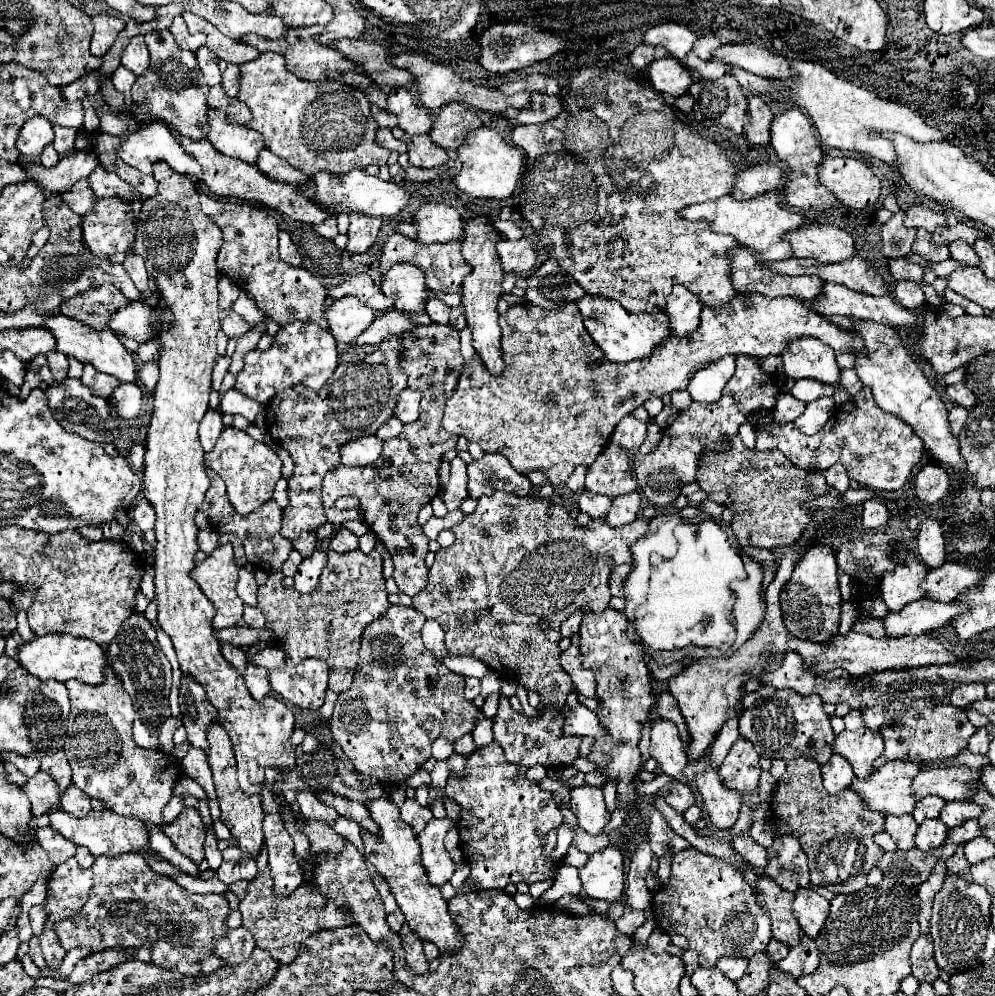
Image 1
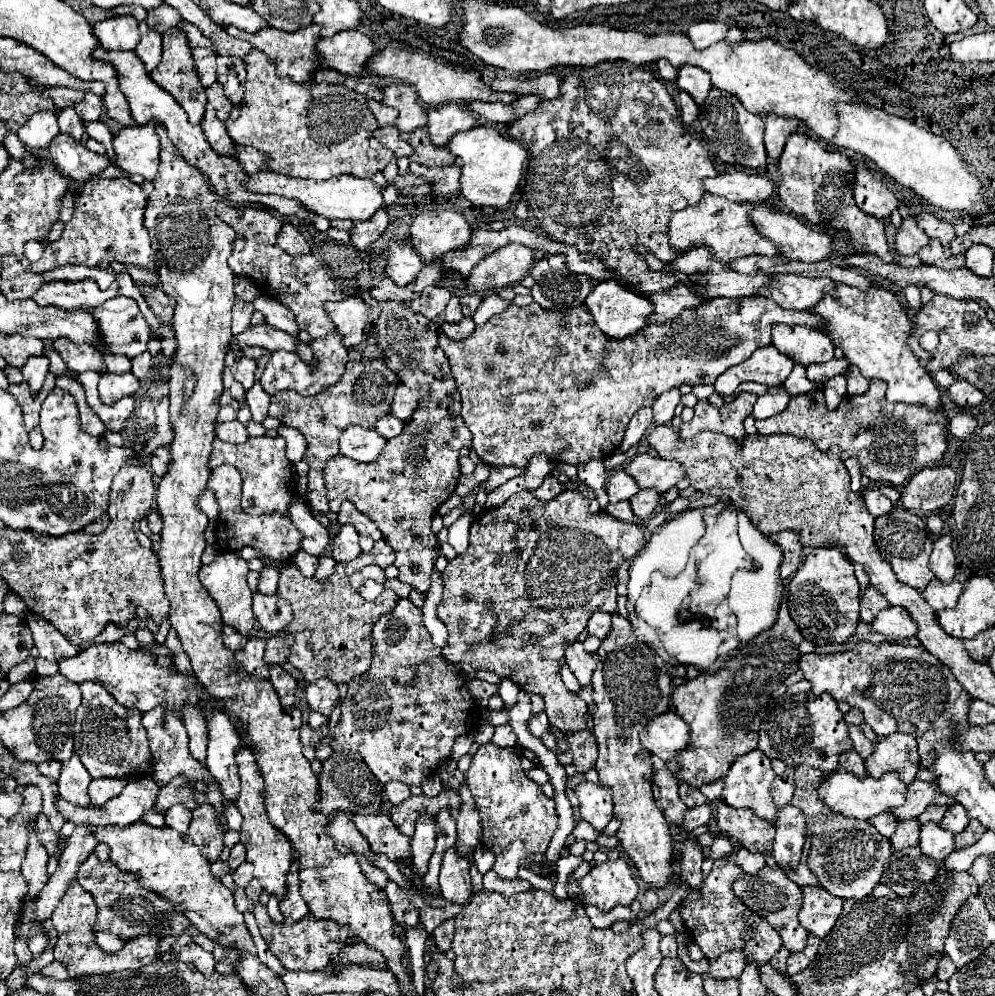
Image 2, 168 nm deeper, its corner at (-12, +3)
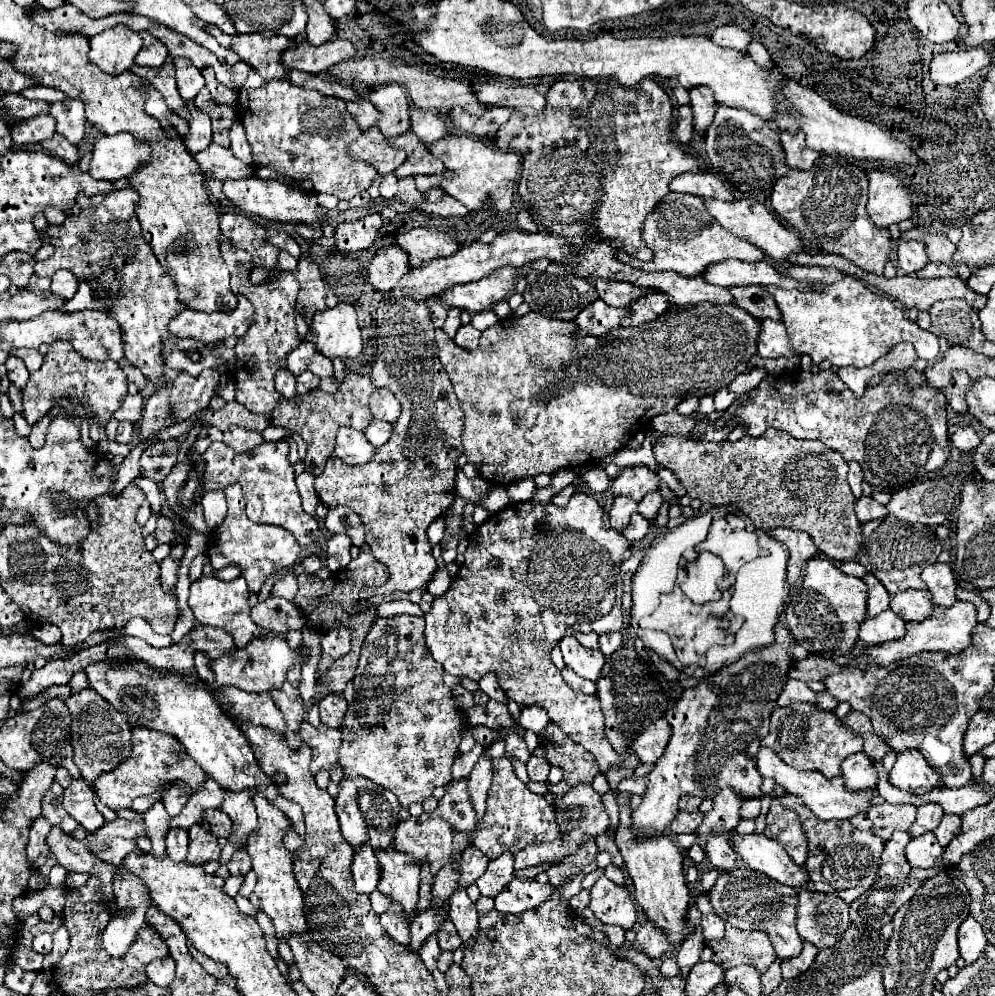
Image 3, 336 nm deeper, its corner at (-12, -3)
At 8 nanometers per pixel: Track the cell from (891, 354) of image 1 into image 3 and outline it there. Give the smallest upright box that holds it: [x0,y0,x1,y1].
[767,266,927,368]

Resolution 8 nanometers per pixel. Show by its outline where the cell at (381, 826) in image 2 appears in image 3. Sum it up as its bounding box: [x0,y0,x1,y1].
[375,848,419,924]

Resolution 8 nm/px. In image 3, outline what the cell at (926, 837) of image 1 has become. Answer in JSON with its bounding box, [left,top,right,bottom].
[905,832,943,868]

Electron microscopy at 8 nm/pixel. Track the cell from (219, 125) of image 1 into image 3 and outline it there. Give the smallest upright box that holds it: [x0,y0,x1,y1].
[183,100,213,154]

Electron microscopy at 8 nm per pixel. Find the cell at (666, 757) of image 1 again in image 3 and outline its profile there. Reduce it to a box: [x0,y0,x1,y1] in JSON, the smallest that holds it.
[629,718,671,762]

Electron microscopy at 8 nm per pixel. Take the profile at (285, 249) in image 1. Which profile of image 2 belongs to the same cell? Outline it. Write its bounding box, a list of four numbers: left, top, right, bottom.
[277,224,311,256]

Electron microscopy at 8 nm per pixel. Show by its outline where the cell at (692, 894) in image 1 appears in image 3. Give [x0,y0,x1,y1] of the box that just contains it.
[709,924,777,974]

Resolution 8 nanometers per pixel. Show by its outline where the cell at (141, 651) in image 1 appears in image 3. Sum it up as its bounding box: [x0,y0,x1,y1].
[131,786,165,814]

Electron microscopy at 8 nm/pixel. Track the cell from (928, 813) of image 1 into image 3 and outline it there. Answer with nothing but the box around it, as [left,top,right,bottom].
[907,804,943,838]

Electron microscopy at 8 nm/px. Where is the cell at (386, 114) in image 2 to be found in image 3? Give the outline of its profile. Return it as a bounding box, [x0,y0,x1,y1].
[347,98,381,130]

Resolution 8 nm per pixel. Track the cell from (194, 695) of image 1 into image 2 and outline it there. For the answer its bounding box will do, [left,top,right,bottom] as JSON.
[207,708,241,800]

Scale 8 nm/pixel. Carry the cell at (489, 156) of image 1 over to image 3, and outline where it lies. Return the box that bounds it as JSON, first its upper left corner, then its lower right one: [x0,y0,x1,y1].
[429,134,521,212]

